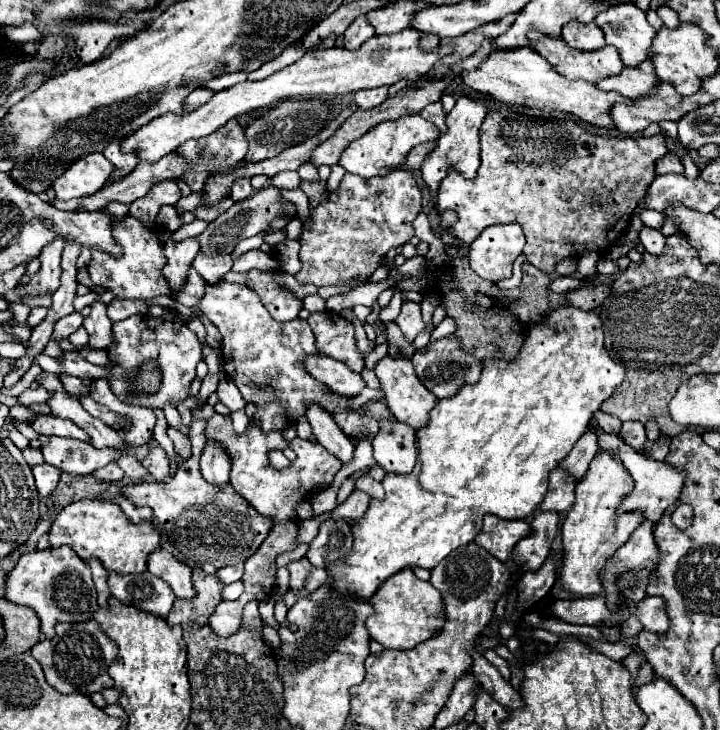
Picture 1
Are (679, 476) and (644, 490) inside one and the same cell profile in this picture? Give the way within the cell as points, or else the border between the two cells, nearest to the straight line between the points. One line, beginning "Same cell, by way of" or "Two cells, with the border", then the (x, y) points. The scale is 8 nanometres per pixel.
Same cell, by way of (661, 481)

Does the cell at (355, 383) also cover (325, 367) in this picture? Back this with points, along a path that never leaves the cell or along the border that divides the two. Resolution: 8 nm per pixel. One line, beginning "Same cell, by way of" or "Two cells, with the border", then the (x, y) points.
Same cell, by way of (341, 370)

